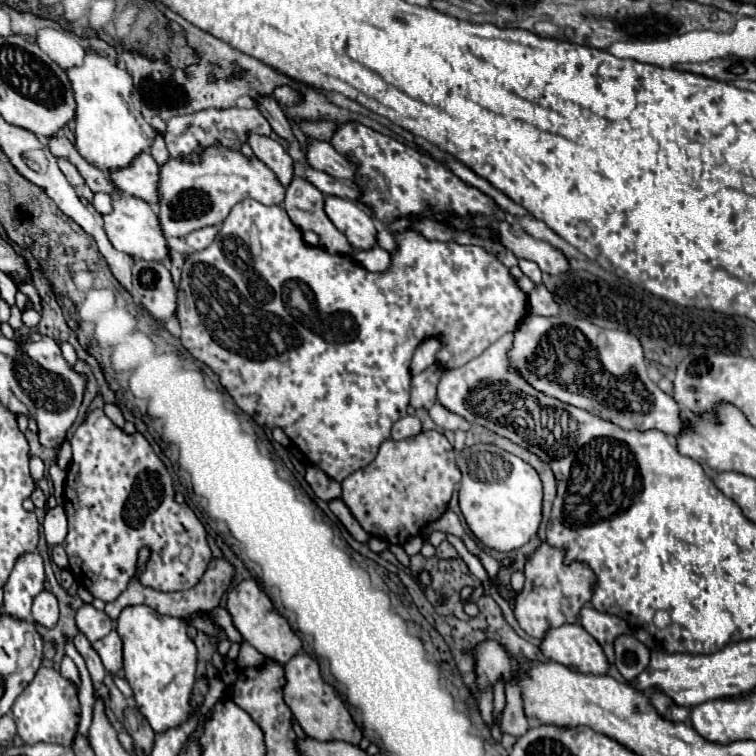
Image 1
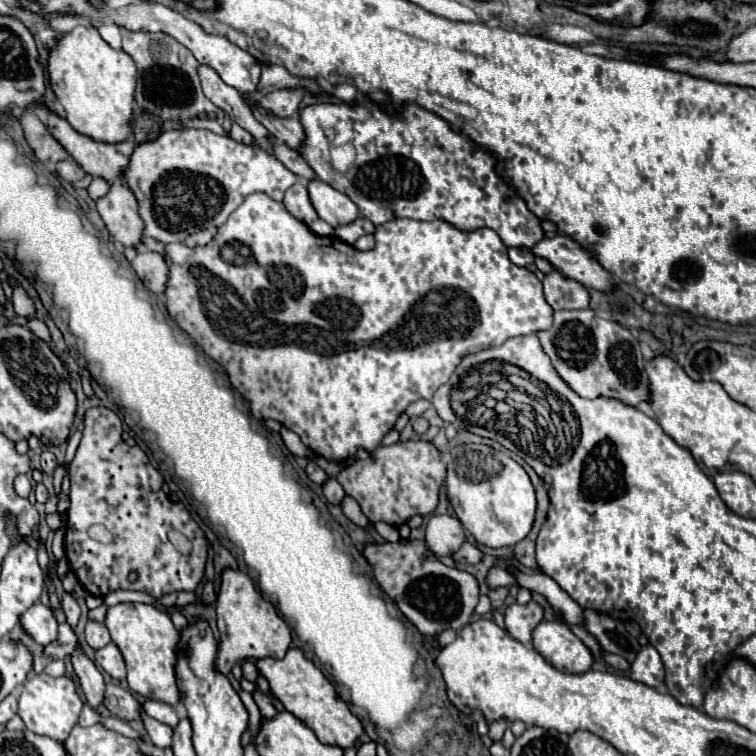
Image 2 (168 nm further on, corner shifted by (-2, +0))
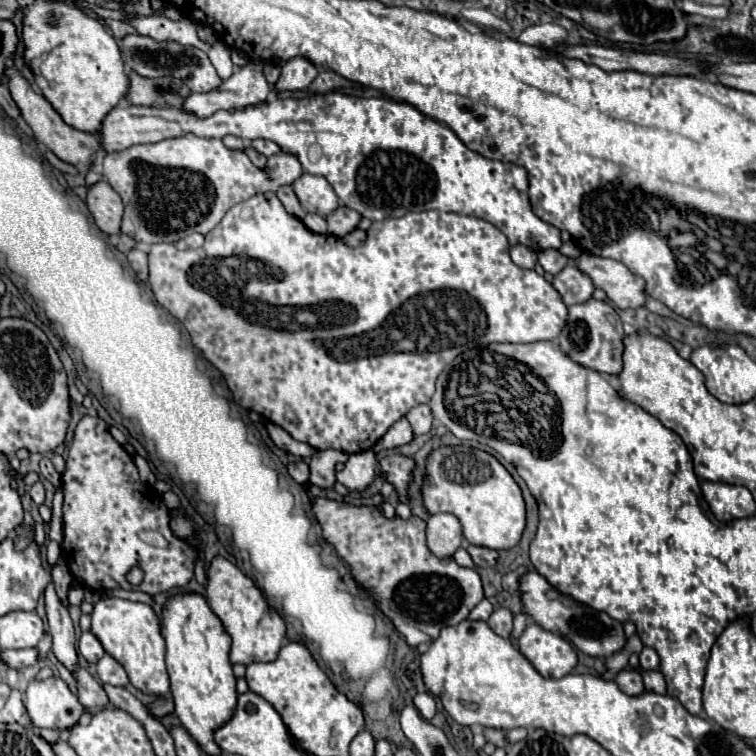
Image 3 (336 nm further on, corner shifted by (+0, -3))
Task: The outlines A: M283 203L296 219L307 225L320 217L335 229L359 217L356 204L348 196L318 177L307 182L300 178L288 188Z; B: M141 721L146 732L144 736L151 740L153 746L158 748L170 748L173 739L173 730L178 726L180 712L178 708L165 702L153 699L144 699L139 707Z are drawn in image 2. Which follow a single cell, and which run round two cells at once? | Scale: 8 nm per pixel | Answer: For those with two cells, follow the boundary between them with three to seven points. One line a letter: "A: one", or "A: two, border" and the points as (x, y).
A: two, border (306, 182), (305, 188), (309, 202), (319, 216)
B: two, border (141, 704), (148, 714), (165, 723), (172, 730)

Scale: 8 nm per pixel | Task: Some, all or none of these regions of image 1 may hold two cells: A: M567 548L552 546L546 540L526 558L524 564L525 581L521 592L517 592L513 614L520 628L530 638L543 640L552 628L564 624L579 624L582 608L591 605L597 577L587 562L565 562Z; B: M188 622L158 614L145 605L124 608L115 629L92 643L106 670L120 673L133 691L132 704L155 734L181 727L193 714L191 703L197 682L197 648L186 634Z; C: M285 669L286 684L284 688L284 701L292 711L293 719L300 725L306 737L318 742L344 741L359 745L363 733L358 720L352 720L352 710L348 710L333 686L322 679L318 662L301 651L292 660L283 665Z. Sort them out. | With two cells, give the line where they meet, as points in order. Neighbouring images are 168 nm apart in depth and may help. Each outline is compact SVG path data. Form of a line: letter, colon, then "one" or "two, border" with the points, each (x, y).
A: one
B: two, border (115, 628), (122, 642), (121, 672)
C: one

